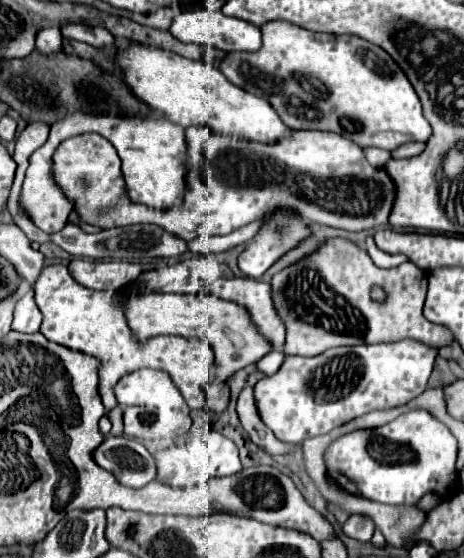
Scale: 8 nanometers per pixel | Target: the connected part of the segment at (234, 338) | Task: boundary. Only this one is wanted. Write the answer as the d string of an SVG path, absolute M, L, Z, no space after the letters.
M147 294L131 296L123 306L127 324L135 340L145 342L159 334L177 334L177 336L203 336L211 342L217 356L217 380L225 382L237 370L255 364L267 352L271 352L269 342L253 328L247 312L227 300L215 296L183 296L183 294Z

